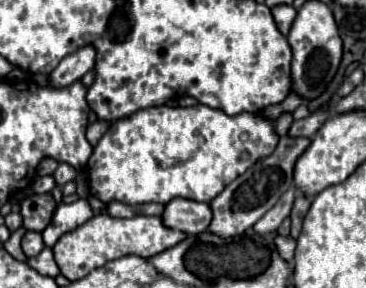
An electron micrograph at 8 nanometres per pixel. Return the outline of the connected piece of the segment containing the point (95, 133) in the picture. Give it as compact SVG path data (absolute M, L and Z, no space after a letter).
M96 120L94 124L90 124L88 130L86 130L88 142L90 142L92 146L96 146L96 142L98 142L98 140L102 138L102 134L110 128L110 124L112 124L112 122L108 122L108 120Z

